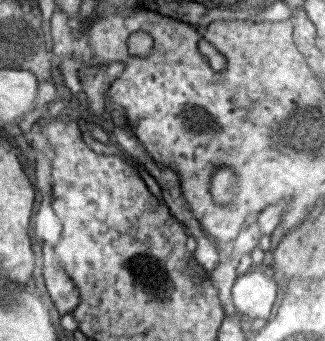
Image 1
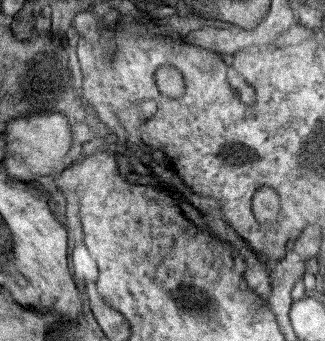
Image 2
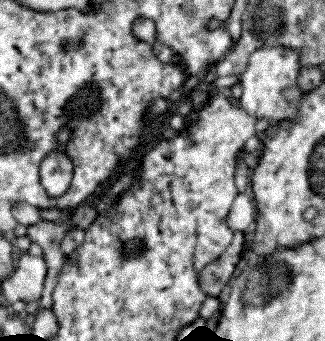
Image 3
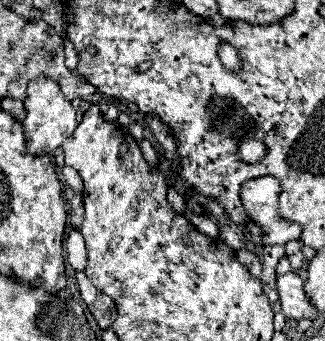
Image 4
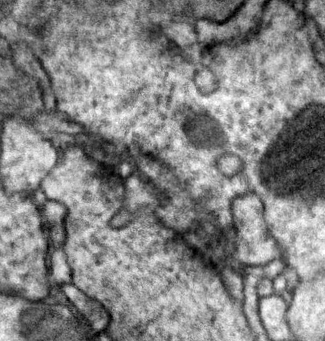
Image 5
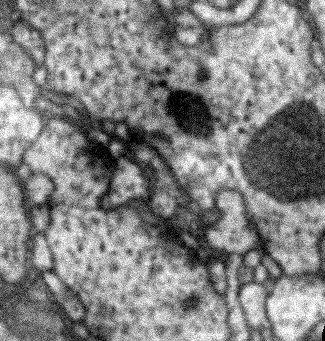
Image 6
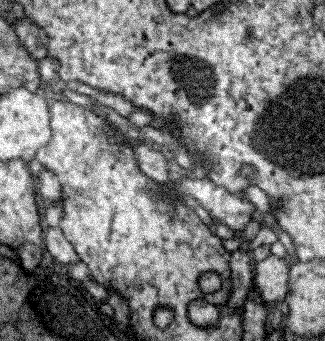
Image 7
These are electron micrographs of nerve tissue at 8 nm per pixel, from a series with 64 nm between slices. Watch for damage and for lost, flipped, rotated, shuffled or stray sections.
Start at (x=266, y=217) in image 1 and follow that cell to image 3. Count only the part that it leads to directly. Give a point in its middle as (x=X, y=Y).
(x=24, y=214)

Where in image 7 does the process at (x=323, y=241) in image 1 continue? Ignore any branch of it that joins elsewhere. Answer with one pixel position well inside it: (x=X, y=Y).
(x=316, y=292)

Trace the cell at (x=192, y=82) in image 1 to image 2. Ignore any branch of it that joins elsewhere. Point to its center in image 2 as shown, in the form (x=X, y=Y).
(x=301, y=134)

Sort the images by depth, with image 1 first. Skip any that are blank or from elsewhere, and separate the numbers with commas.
1, 2, 3, 4, 5, 6, 7

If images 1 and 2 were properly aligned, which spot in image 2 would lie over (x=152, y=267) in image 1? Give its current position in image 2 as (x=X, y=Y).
(x=199, y=298)

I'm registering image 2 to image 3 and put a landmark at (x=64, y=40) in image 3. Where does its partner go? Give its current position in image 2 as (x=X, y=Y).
(x=249, y=88)

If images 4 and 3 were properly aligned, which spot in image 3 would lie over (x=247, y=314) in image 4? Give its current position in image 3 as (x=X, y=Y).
(x=82, y=293)

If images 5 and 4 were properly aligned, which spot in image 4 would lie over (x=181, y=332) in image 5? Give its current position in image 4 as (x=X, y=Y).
(x=209, y=320)

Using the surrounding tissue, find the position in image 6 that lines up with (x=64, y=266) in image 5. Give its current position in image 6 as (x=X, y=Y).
(x=45, y=248)

